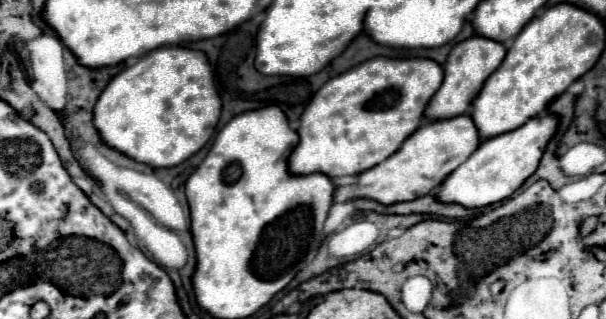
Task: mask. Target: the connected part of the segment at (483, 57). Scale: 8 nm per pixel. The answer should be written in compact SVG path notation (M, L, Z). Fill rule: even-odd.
M472 36L456 44L446 58L442 86L430 98L424 110L424 118L426 120L446 120L446 118L464 114L466 108L470 108L470 96L474 96L474 88L478 88L478 84L482 84L482 80L486 80L486 76L490 76L494 68L498 68L498 60L502 60L502 52L506 52L504 44L490 44L490 40L478 40L478 36Z

